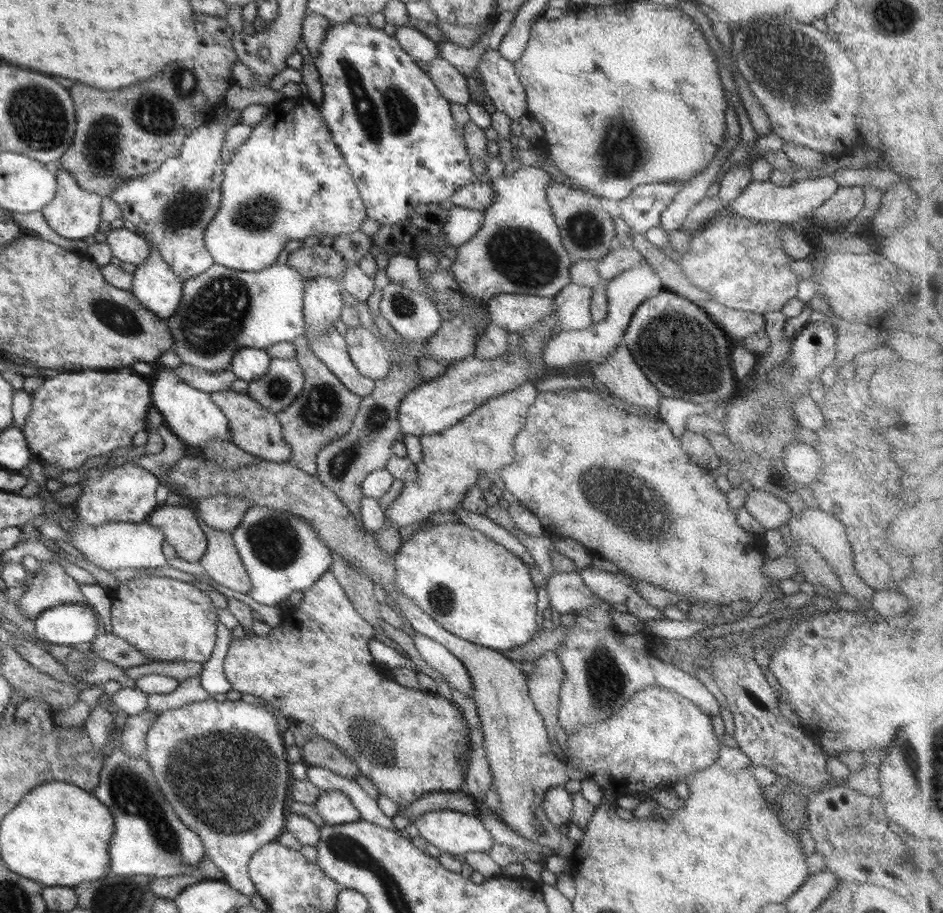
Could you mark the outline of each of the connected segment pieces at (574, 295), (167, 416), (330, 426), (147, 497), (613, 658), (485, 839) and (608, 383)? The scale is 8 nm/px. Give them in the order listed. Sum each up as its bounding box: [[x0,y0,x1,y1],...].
[[554,283,593,332],[151,366,232,448],[277,335,361,476],[74,462,160,526],[554,600,721,734],[415,810,495,853],[591,346,659,410]]

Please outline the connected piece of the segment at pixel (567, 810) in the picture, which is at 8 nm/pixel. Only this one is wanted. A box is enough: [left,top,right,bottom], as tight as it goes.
[543,785,573,829]

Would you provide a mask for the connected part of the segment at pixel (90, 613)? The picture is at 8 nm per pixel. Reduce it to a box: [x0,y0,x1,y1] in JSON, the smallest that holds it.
[35,603,103,647]

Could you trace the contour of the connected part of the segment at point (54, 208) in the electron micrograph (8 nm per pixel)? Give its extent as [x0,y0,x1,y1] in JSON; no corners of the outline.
[41,167,103,240]

